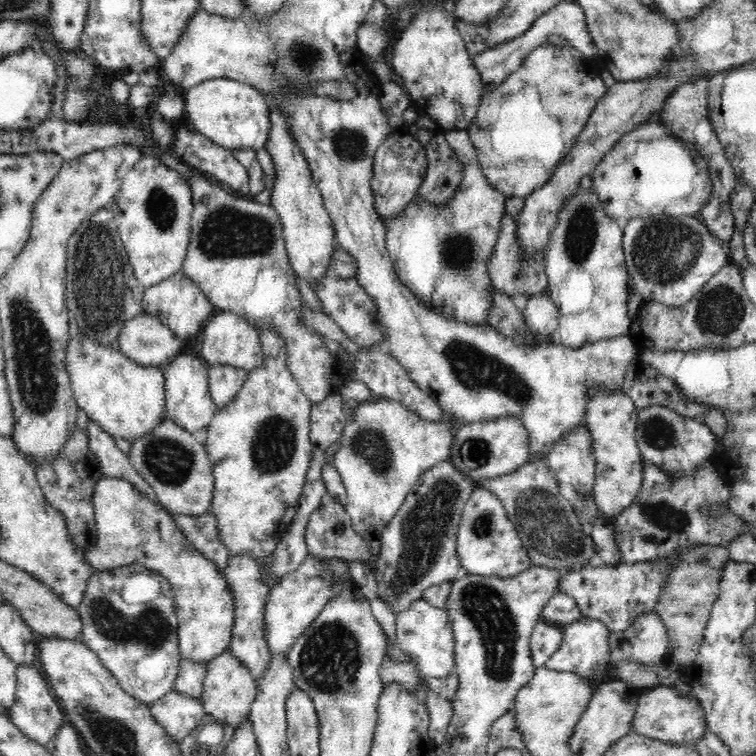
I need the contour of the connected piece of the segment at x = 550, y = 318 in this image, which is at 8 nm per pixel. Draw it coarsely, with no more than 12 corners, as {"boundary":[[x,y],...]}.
{"boundary":[[548,290],[530,297],[522,313],[530,332],[558,330],[558,307]]}

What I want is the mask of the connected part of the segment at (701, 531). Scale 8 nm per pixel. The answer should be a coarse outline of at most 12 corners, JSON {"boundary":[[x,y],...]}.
{"boundary":[[712,460],[682,478],[644,461],[614,521],[619,564],[748,533]]}

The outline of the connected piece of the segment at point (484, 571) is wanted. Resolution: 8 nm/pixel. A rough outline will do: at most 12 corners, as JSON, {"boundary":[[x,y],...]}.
{"boundary":[[474,488],[457,534],[462,569],[532,566],[502,501]]}

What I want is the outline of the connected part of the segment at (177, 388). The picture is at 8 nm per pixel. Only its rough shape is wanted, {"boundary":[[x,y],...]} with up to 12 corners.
{"boundary":[[178,355],[163,367],[165,412],[184,430],[217,413],[206,362]]}

